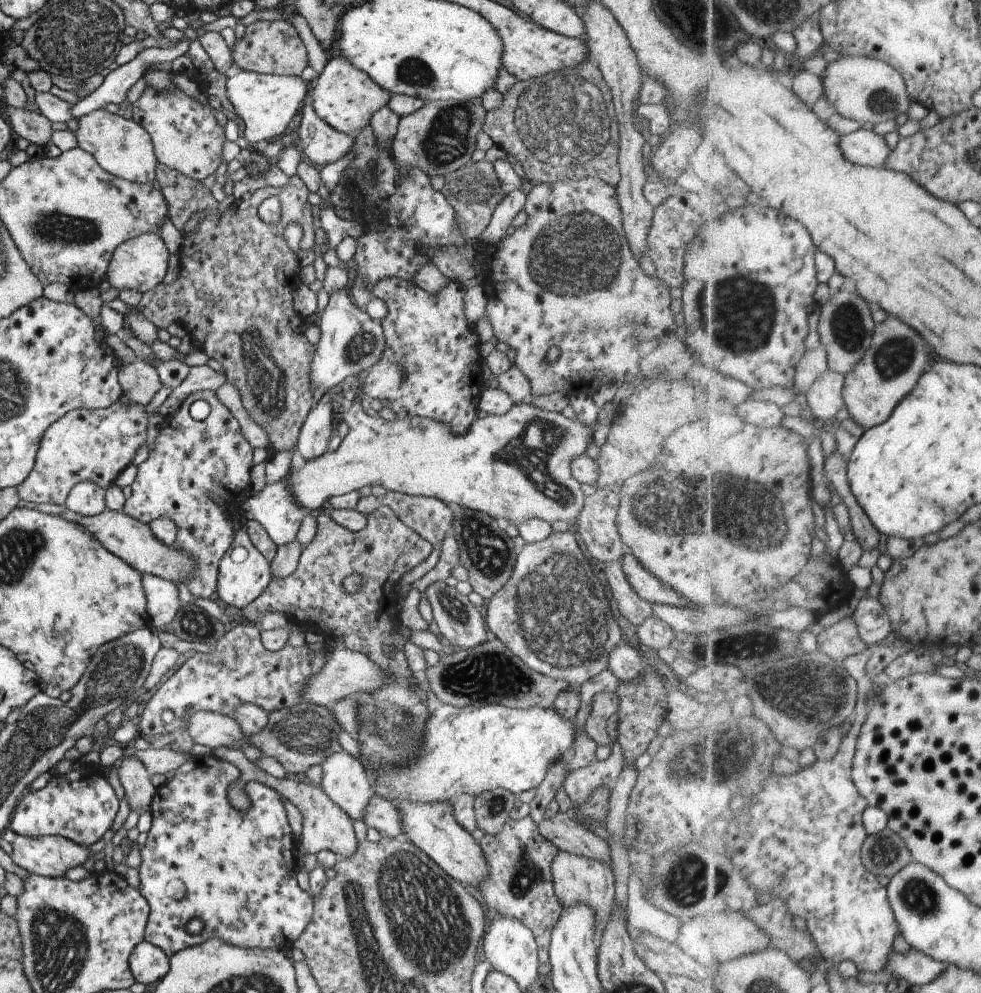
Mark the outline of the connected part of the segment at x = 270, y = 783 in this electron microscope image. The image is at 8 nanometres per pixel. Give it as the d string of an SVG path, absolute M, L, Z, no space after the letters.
M217 746L211 749L211 755L233 764L239 770L237 780L225 784L225 798L227 804L233 810L245 812L249 810L251 802L245 794L245 784L247 782L258 782L275 790L279 795L288 800L301 814L301 838L299 843L303 846L303 850L307 854L317 854L320 850L330 850L335 854L337 859L349 858L355 850L359 842L353 834L353 821L343 812L343 809L335 804L324 792L320 785L307 782L297 782L297 780L288 780L285 778L273 778L267 772L259 769L244 756L240 749L226 748L225 746Z

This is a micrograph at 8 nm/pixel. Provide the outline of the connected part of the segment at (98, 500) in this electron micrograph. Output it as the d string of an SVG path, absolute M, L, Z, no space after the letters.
M78 482L67 493L64 502L66 512L90 517L101 514L106 509L104 504L104 488L92 482Z

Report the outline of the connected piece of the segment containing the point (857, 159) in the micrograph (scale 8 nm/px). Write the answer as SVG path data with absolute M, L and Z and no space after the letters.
M860 128L843 135L839 144L845 158L861 166L883 167L892 153L891 146L883 136Z

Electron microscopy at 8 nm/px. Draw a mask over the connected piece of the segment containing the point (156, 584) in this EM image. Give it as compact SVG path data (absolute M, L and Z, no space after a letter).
M147 573L141 575L141 586L145 594L145 612L149 614L150 626L156 631L166 630L182 605L177 598L177 588L171 581Z

